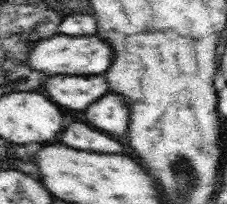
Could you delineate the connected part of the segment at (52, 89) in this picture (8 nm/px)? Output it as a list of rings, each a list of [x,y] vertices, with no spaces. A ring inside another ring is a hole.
[[[53,75],[45,83],[45,89],[51,101],[75,111],[85,111],[91,103],[95,103],[109,91],[103,75],[91,75],[91,77]]]

